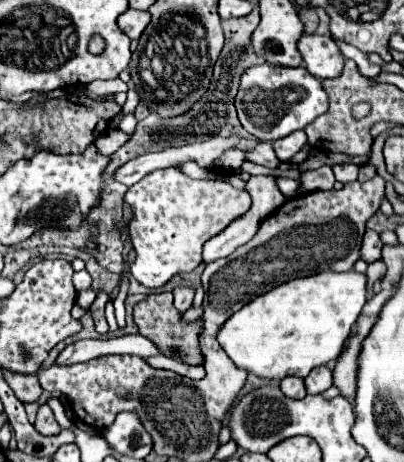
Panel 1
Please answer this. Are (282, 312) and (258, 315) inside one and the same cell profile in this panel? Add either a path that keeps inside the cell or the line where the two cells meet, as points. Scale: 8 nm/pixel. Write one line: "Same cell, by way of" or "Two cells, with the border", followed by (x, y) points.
Same cell, by way of (270, 321)

